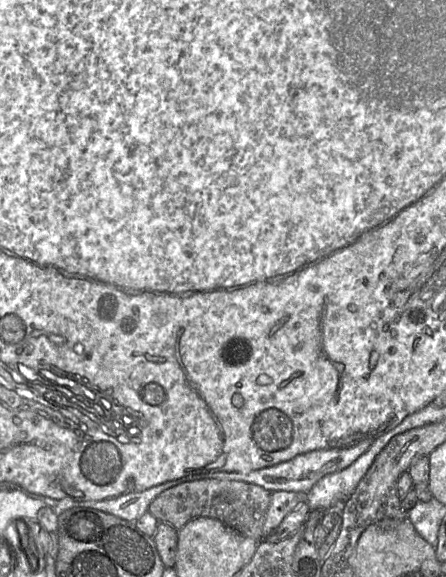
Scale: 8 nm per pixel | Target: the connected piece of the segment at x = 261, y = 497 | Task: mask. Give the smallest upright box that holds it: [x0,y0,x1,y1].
[148,479,270,542]

